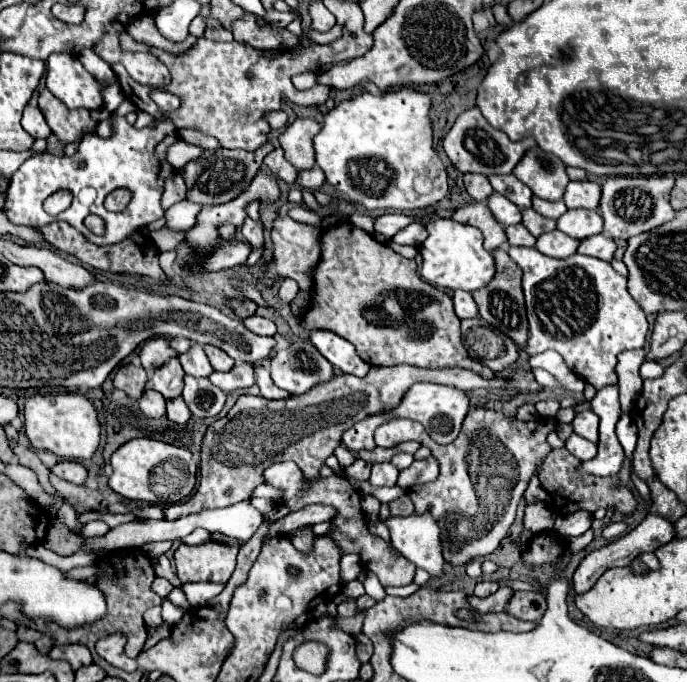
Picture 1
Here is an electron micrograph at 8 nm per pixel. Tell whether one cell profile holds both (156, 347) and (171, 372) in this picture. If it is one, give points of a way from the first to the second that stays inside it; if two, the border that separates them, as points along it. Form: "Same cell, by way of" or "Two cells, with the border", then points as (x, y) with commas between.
Two cells, with the border (149, 376), (153, 375), (157, 368), (161, 368), (172, 357), (176, 357)

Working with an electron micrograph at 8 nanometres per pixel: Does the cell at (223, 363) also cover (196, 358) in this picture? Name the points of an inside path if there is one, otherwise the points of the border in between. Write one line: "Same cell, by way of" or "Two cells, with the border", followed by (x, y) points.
Two cells, with the border (203, 347), (205, 354), (207, 354), (208, 361), (211, 363), (212, 369), (214, 371)

